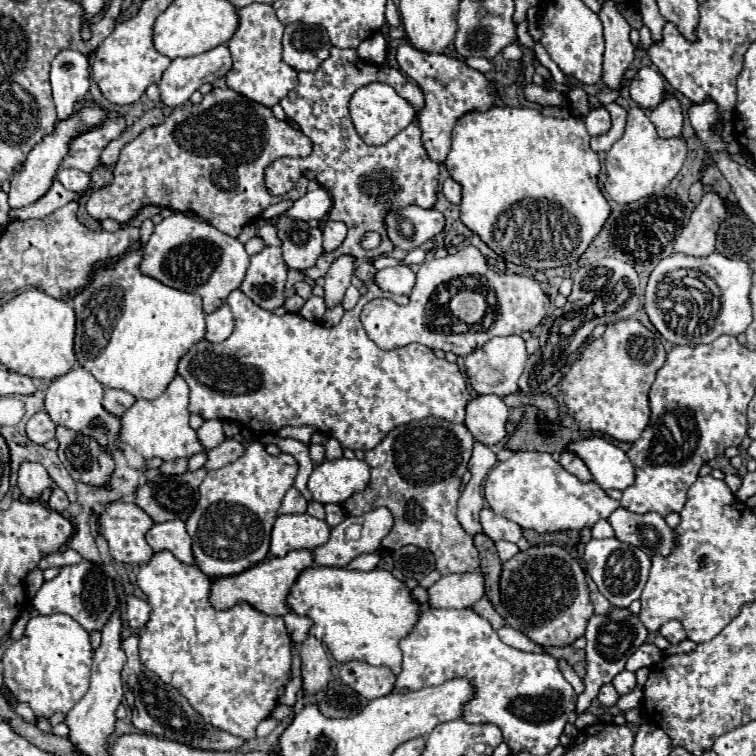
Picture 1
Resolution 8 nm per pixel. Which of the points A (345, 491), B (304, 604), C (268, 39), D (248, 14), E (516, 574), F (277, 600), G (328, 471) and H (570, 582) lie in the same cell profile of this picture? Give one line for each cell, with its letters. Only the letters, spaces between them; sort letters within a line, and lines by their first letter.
A G
B
C D
E H
F

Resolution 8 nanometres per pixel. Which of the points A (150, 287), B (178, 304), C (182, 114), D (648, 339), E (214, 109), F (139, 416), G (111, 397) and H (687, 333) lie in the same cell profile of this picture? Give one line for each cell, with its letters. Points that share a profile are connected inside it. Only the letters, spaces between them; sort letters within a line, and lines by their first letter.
A B
C E
D
F
G
H

